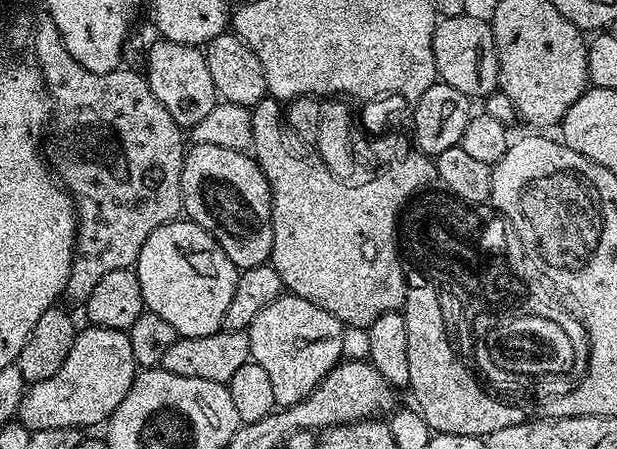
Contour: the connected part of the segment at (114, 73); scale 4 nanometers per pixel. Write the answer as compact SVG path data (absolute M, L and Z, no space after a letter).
M50 16L38 18L39 61L47 69L47 81L51 81L51 93L59 97L59 141L55 141L55 165L59 165L62 188L69 194L77 214L77 236L71 273L67 277L66 296L79 303L101 283L109 271L132 268L139 260L139 252L157 227L174 221L183 213L183 192L179 186L185 144L184 130L161 107L161 103L147 86L142 72L116 67L106 73L95 73L81 67L63 46L61 35Z

